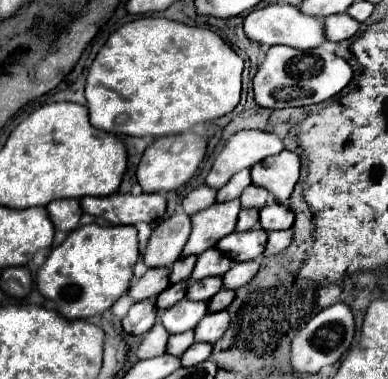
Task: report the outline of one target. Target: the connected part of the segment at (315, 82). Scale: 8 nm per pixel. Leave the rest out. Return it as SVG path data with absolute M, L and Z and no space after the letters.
M271 46L265 62L259 66L253 78L255 102L263 108L319 104L339 94L349 84L351 78L353 78L351 66L343 58L327 52L321 46L311 50L297 50L291 46Z

